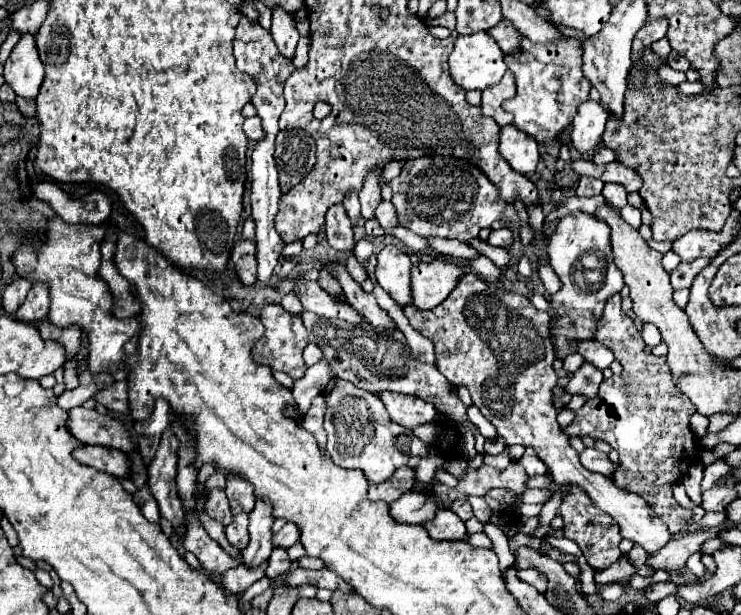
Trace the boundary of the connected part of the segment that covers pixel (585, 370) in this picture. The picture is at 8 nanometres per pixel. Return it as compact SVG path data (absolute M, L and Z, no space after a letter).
M583 362L583 366L571 376L571 382L567 384L569 394L583 394L587 400L597 396L599 384L603 380L603 372L595 368L591 362Z

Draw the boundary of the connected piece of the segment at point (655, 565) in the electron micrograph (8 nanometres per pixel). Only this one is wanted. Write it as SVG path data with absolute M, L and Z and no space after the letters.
M709 528L705 532L695 532L695 534L689 534L689 536L675 536L675 538L671 538L669 544L665 544L661 550L657 550L657 552L647 556L647 566L653 568L653 570L659 570L659 568L681 570L681 568L685 568L687 558L693 552L699 552L699 546L705 540L713 538L717 530L719 528Z

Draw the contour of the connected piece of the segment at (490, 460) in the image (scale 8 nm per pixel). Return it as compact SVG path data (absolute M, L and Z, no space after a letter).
M505 446L505 450L503 450L501 456L485 456L485 464L493 466L493 468L497 468L497 470L507 468L509 462L511 462L511 458L509 458L509 448L507 448L507 446Z

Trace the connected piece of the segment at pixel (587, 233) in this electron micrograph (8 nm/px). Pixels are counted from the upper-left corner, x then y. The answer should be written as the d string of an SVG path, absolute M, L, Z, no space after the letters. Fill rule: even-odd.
M583 210L559 220L557 230L549 240L547 252L551 268L557 272L563 284L561 290L551 296L551 306L559 316L555 322L555 342L559 346L557 358L565 358L567 354L575 352L571 340L593 338L595 320L601 316L601 308L605 306L607 296L613 296L623 288L623 274L613 262L609 224Z

